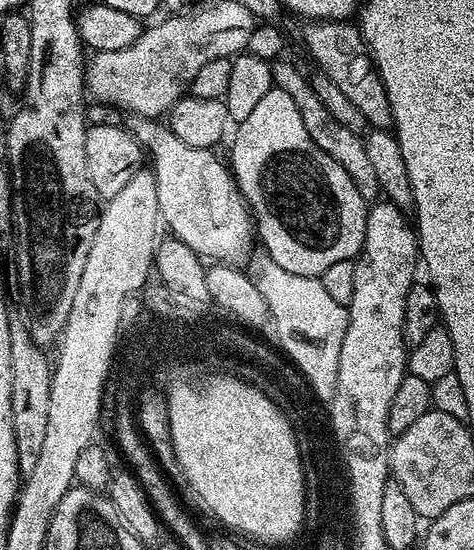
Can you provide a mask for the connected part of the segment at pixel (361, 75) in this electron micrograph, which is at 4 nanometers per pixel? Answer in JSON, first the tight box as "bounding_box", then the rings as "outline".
{"bounding_box":[301,20,393,128],"outline":[[[312,20],[303,25],[305,27],[301,37],[310,57],[318,65],[320,74],[327,76],[338,86],[343,97],[354,103],[359,113],[369,122],[370,128],[392,128],[393,114],[387,101],[387,93],[383,89],[383,81],[372,58],[364,52],[357,52],[363,51],[365,46],[360,28],[356,24],[351,24],[346,20]]]}

